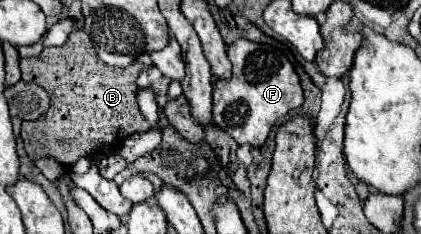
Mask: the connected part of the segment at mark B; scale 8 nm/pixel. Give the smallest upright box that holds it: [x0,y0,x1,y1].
[20,29,151,169]

